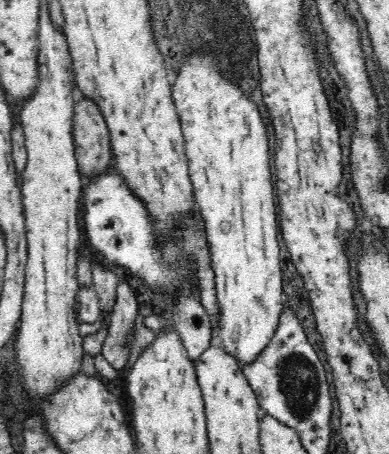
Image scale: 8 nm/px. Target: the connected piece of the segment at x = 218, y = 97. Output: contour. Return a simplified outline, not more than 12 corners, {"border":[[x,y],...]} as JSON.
{"border":[[194,53],[174,107],[240,367],[284,307],[256,105]]}

